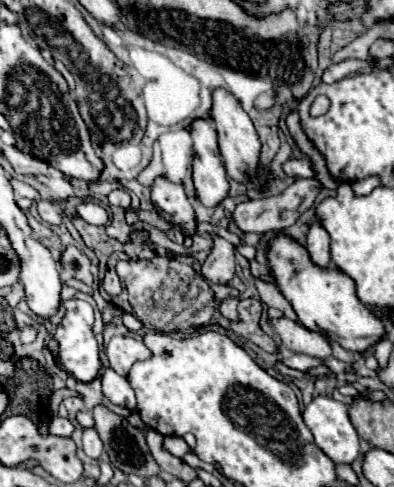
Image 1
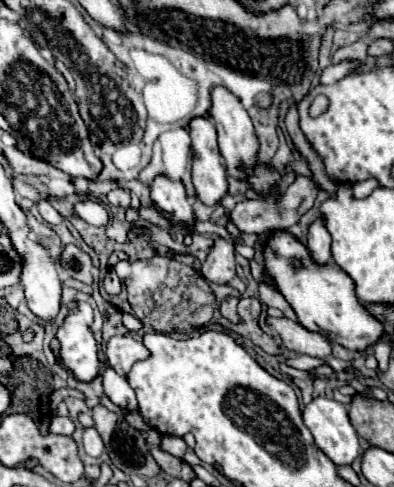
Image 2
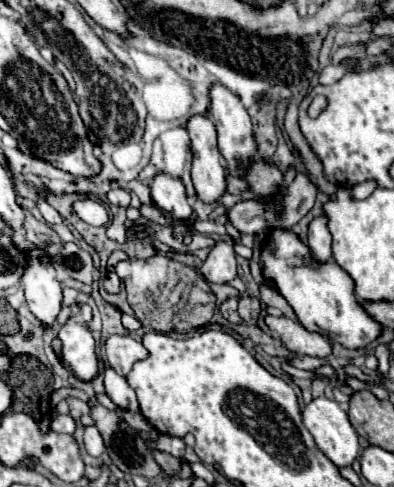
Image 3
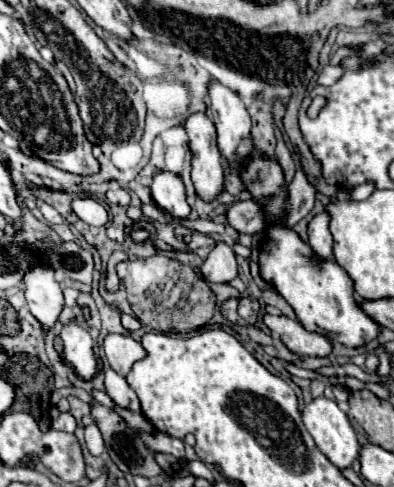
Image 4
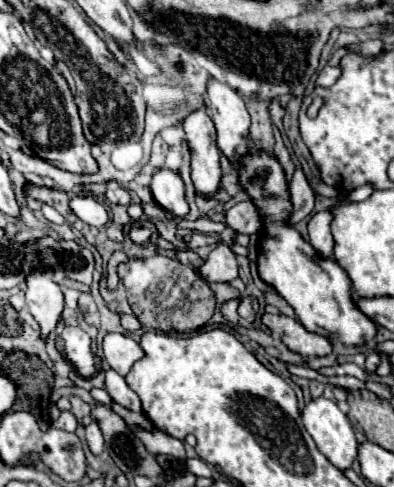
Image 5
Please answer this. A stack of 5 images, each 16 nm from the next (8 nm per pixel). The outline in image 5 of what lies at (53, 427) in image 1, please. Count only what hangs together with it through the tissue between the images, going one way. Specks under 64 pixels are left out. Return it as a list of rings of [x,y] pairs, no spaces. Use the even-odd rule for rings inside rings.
[[[64,410],[60,414],[60,418],[54,422],[54,426],[62,428],[62,430],[68,430],[68,432],[74,432],[76,426],[78,426],[78,420],[76,420],[76,416],[74,416],[72,410]]]

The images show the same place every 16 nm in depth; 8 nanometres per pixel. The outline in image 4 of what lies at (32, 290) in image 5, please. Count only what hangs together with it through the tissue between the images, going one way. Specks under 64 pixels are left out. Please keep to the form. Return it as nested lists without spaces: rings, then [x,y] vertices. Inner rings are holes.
[[[32,266],[32,272],[24,276],[26,284],[26,304],[32,312],[32,316],[40,322],[42,332],[48,334],[54,324],[58,322],[58,316],[64,306],[62,286],[54,280],[54,270],[44,266]]]

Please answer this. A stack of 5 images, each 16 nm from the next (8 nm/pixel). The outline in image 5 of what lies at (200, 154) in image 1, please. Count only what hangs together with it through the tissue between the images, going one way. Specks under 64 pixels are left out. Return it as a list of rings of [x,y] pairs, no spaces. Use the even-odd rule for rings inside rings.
[[[206,108],[190,112],[182,120],[182,130],[190,148],[192,182],[202,196],[210,198],[220,188],[220,152],[216,146],[216,130]]]

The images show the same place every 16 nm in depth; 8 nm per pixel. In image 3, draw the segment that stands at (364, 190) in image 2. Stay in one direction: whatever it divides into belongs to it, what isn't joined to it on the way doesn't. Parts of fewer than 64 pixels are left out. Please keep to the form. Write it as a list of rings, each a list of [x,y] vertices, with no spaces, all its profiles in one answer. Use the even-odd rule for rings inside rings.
[[[372,180],[362,182],[362,184],[352,188],[352,198],[354,200],[364,200],[364,198],[368,198],[374,192],[374,188],[376,188],[376,182],[372,182]]]

